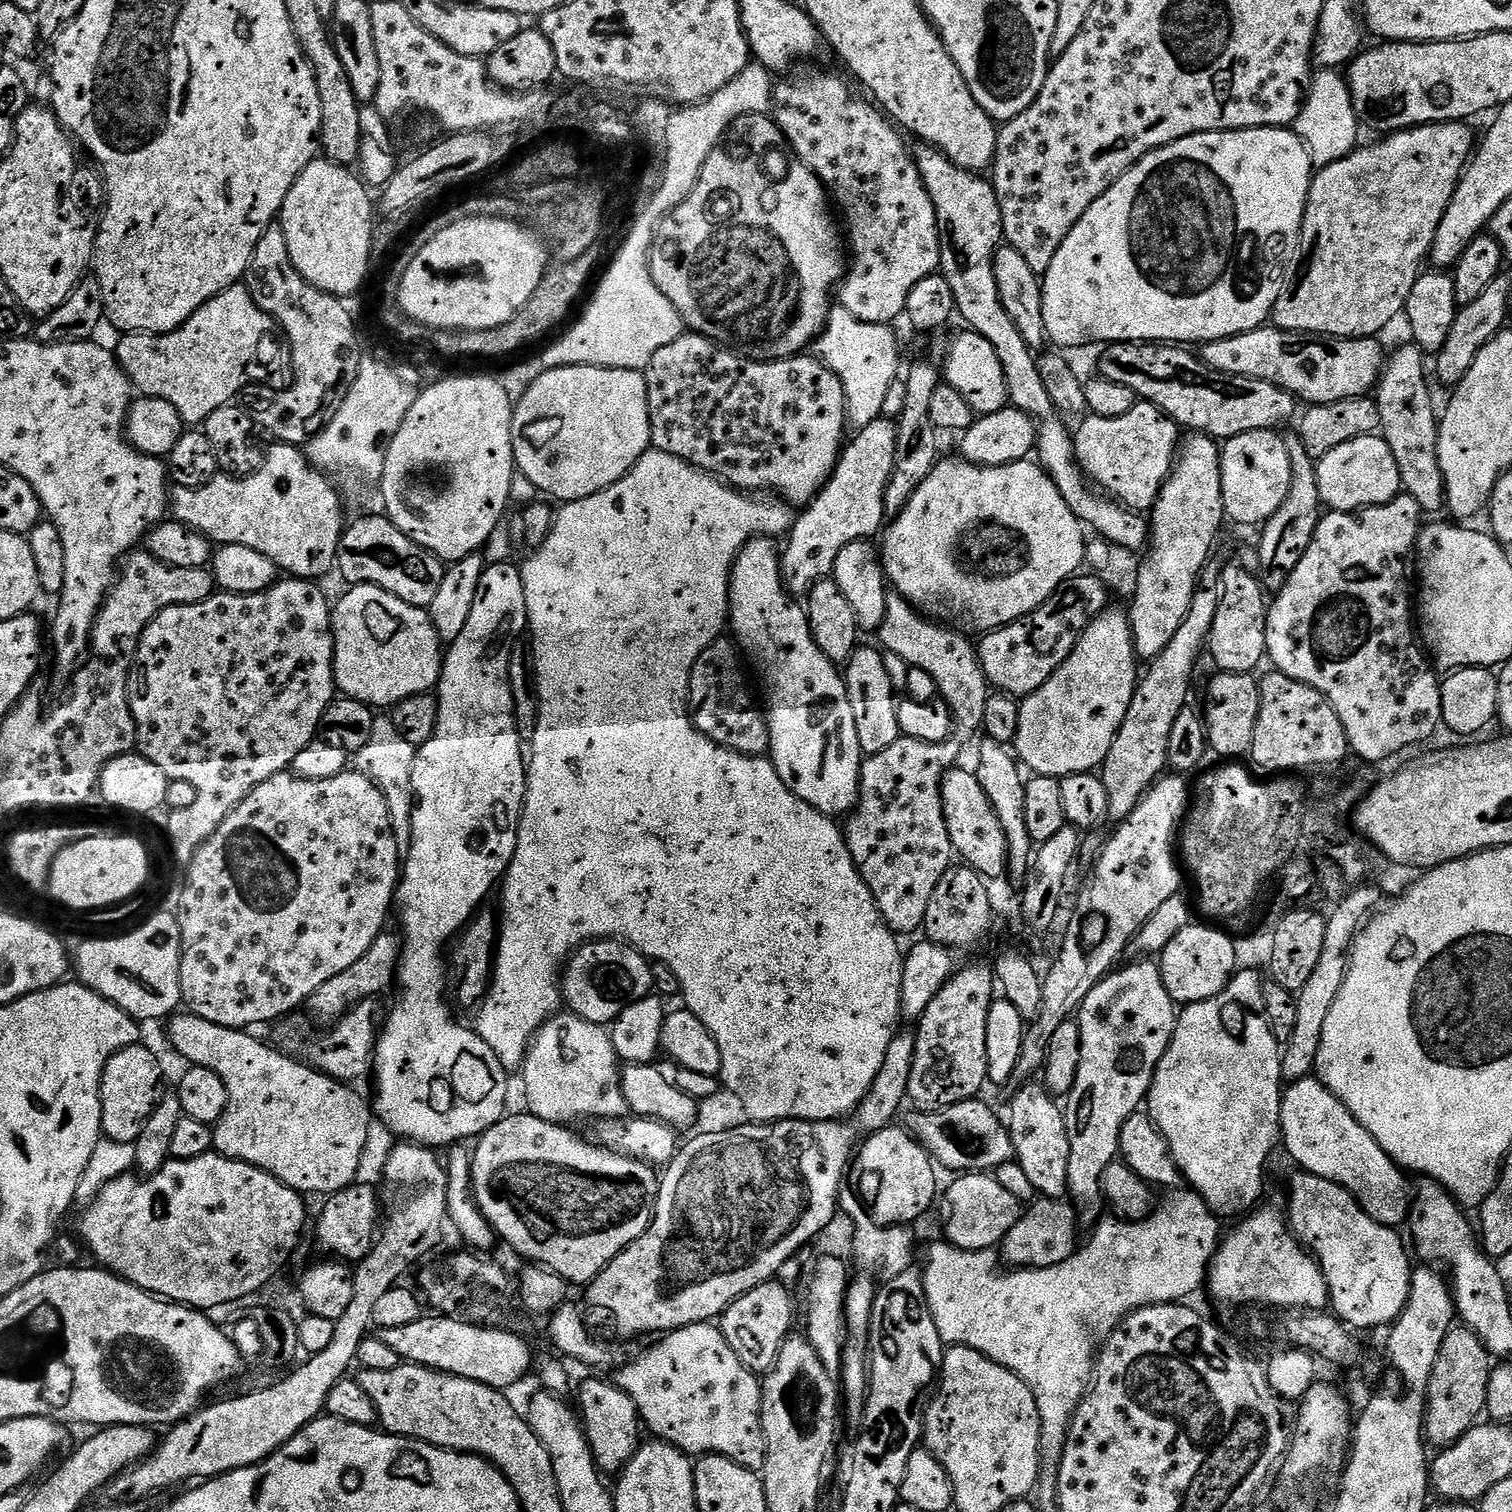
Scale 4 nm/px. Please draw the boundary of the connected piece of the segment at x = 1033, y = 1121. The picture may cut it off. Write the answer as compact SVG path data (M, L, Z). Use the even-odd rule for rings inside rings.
M1029 1082L1019 1085L1012 1096L1012 1105L1006 1115L1006 1127L1008 1137L1012 1140L1012 1151L1017 1164L1026 1170L1030 1182L1034 1182L1037 1193L1049 1200L1058 1200L1069 1195L1068 1175L1070 1174L1070 1134L1066 1134L1066 1122L1064 1121L1064 1109L1058 1103L1043 1083Z

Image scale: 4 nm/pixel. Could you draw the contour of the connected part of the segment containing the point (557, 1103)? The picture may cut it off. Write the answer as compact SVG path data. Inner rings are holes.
M569 1012L555 1013L539 1029L529 1045L527 1058L520 1070L524 1080L527 1113L561 1126L573 1123L572 1120L576 1118L623 1119L628 1112L628 1103L620 1086L621 1071L620 1059L613 1048L611 1033L603 1025L586 1022Z

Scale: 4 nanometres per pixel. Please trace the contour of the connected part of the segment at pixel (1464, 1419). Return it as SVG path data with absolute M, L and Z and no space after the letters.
M1456 1326L1446 1334L1428 1383L1424 1434L1429 1445L1451 1446L1481 1419L1493 1367L1493 1357L1489 1356L1486 1346L1470 1329Z

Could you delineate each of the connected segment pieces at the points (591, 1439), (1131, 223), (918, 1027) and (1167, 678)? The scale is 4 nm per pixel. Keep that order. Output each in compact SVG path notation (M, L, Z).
M611 1379L588 1380L580 1388L578 1415L584 1426L584 1436L601 1473L619 1474L634 1458L642 1443L642 1421L630 1394L626 1394Z
M1239 128L1237 132L1199 132L1146 153L1140 161L1066 234L1050 270L1042 277L1042 318L1046 322L1048 340L1057 349L1084 348L1087 344L1118 344L1121 342L1179 342L1184 346L1203 346L1210 340L1221 340L1238 334L1253 332L1269 323L1274 306L1282 294L1287 264L1297 259L1300 250L1300 231L1304 221L1304 211L1308 205L1308 191L1312 185L1314 165L1306 146L1297 138L1295 131L1288 128Z
M976 964L973 968L961 967L934 994L930 1006L921 1014L915 1025L916 1045L914 1046L914 1066L910 1070L908 1100L916 1103L915 1107L922 1112L940 1112L958 1102L979 1097L986 1088L988 1067L986 1066L986 1018L994 999L994 972L991 967L983 968Z
M1209 563L1202 573L1202 586L1197 587L1190 610L1186 614L1186 622L1178 626L1178 634L1174 634L1170 646L1162 650L1155 660L1147 665L1148 673L1139 677L1136 693L1130 702L1130 710L1126 710L1126 718L1114 738L1102 765L1102 779L1106 786L1108 799L1108 815L1119 822L1128 817L1138 806L1138 802L1149 788L1165 775L1168 768L1168 747L1170 746L1170 730L1183 708L1189 707L1188 691L1192 688L1192 675L1196 668L1186 661L1176 661L1179 648L1193 648L1203 653L1208 643L1210 626L1214 626L1214 614L1220 601L1221 565Z

